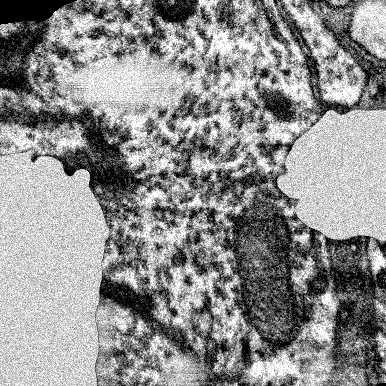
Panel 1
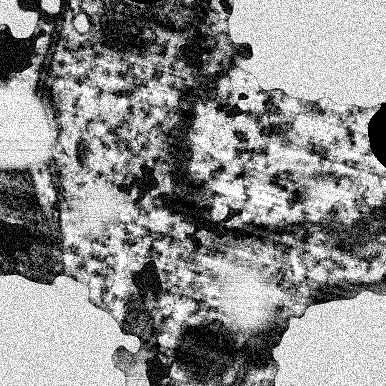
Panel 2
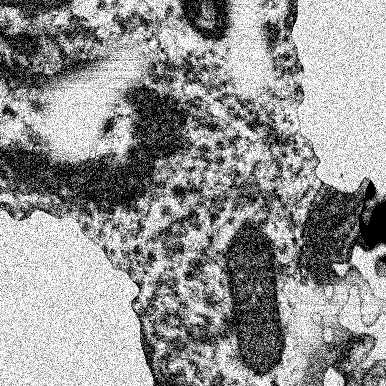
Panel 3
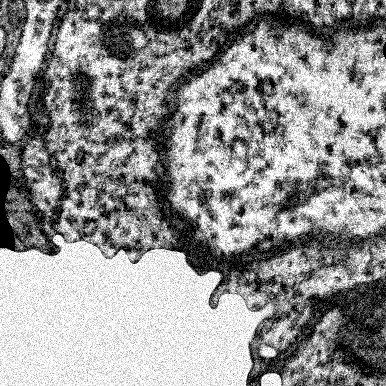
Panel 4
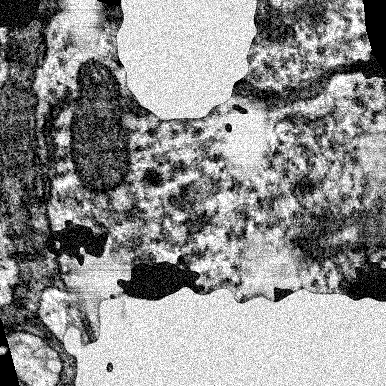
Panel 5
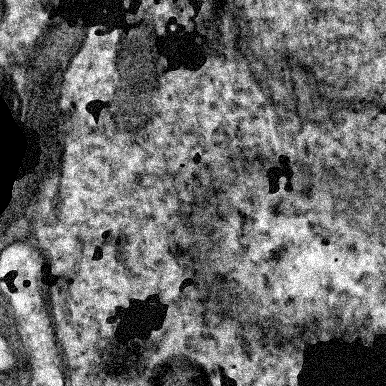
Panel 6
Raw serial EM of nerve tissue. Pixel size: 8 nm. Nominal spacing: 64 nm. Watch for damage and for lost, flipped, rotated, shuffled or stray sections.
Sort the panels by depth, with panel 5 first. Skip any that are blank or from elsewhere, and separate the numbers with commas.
5, 1, 3, 6, 2, 4

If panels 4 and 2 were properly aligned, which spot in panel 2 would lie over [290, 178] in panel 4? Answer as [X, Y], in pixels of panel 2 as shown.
[294, 172]

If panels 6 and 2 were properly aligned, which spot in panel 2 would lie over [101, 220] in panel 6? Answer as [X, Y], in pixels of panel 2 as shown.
[100, 166]

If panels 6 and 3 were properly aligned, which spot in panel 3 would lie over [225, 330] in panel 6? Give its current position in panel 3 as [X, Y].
[168, 52]

